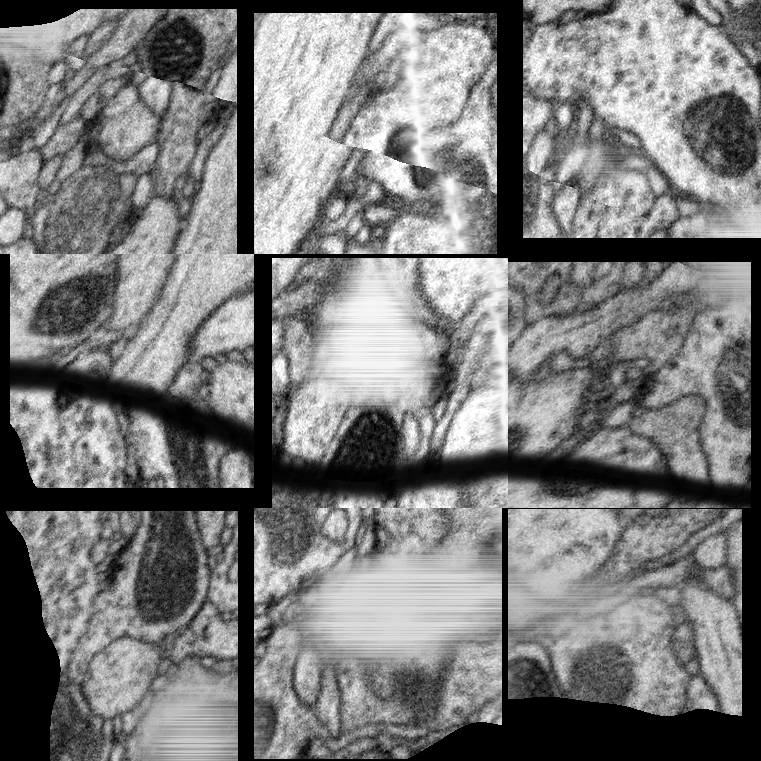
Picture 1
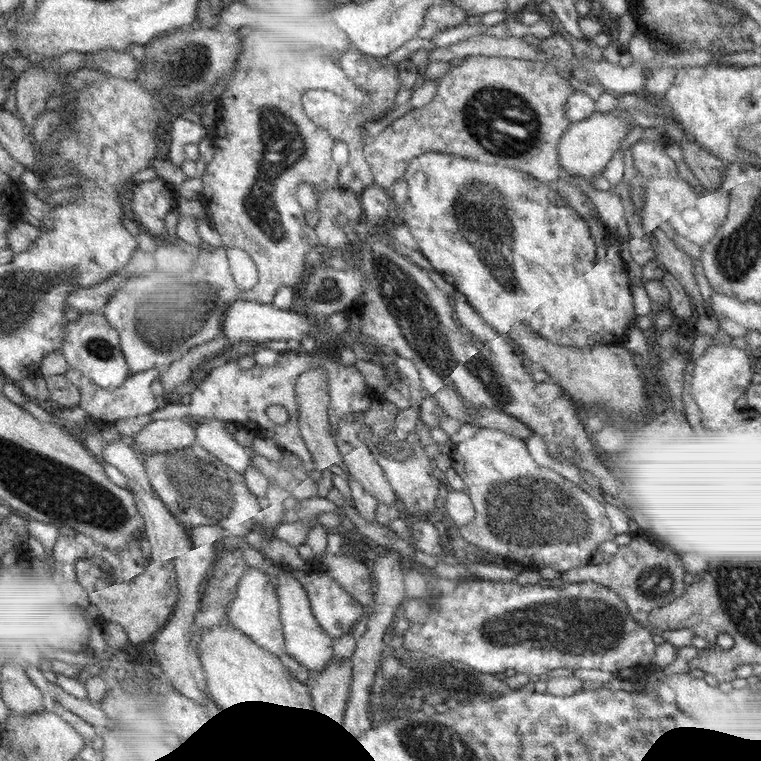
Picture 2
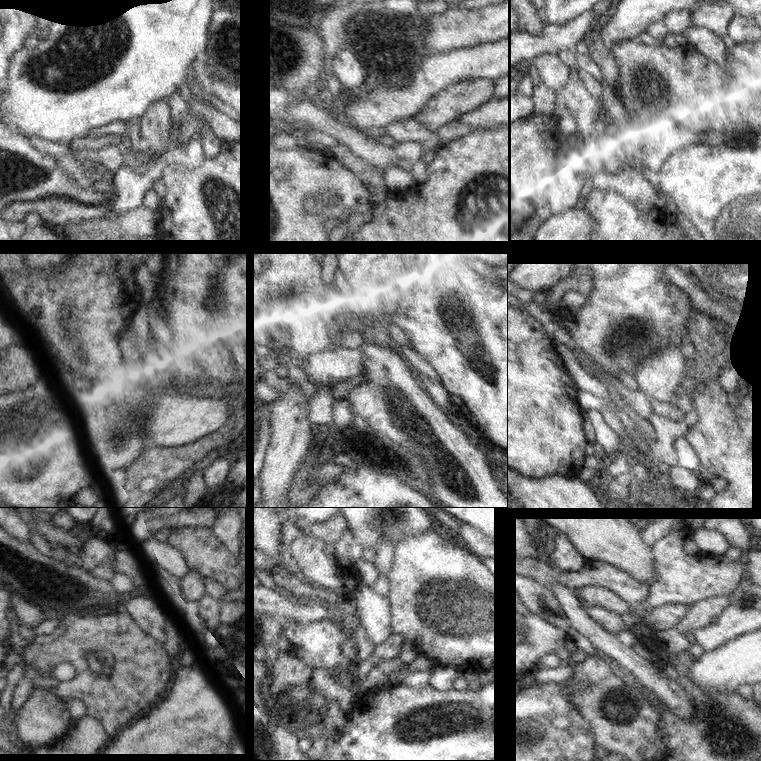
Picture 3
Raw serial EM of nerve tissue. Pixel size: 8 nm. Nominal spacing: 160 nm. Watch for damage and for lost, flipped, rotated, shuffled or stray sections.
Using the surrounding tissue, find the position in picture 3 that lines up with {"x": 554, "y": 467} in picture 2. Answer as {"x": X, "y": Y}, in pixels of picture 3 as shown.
{"x": 487, "y": 565}

